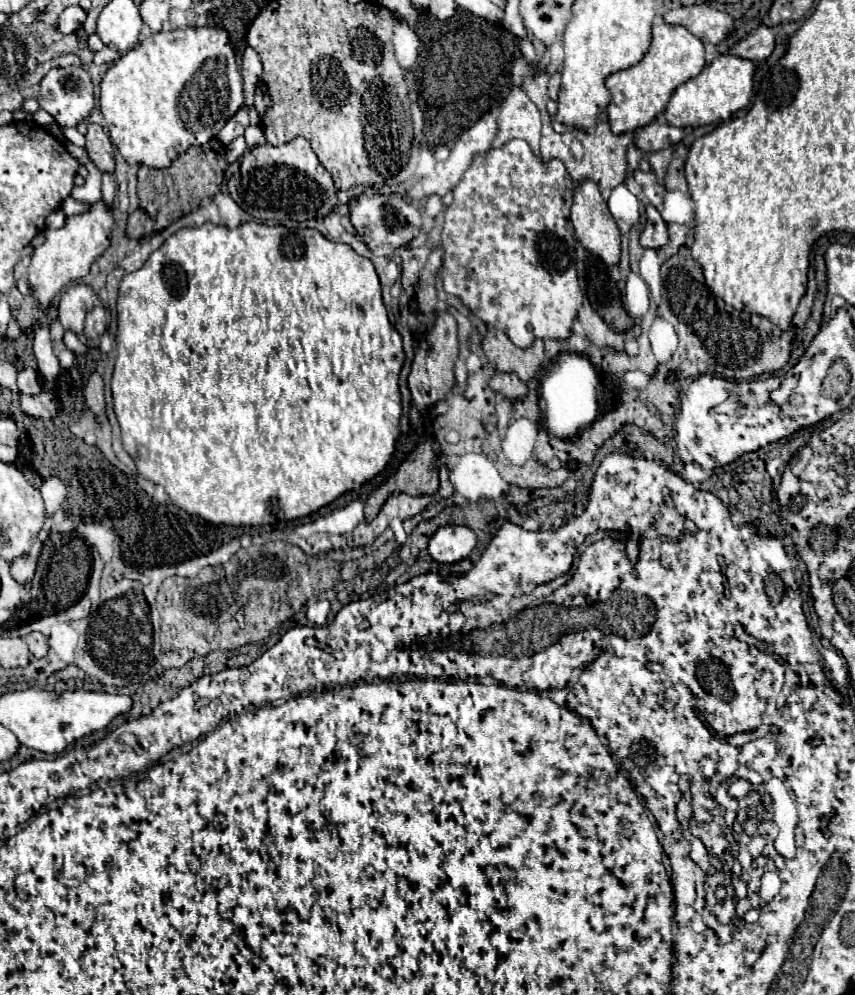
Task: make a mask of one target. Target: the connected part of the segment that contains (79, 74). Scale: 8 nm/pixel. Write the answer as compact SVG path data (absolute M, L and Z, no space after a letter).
M80 66L54 68L40 82L38 102L58 126L76 126L94 108L90 76Z

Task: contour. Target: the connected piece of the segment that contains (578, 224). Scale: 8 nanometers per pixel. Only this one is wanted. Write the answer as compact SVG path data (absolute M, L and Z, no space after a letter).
M582 180L576 190L574 190L574 204L572 204L572 214L570 220L576 230L576 238L580 244L590 250L592 254L600 256L608 266L618 264L620 260L620 230L604 202L604 198L598 192L598 186L592 180Z

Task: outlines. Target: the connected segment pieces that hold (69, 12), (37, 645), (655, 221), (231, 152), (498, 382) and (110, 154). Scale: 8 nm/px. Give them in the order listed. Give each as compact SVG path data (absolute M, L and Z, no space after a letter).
M68 6L58 18L58 30L62 34L72 34L76 32L76 28L82 26L84 20L86 20L86 12L80 6Z
M32 632L32 634L28 634L24 640L26 640L26 644L30 646L30 652L32 652L36 658L44 658L44 656L48 654L48 640L46 640L44 634Z
M646 206L646 226L640 234L640 244L644 248L660 248L668 242L668 230L666 222L658 214L654 206Z
M238 136L236 140L232 140L232 142L226 146L226 160L228 160L228 162L238 160L244 150L246 150L246 140L244 140L244 136Z
M496 372L494 376L492 376L492 380L490 380L490 386L496 390L496 392L500 392L504 398L508 398L508 400L516 400L516 398L520 398L520 396L526 396L526 392L528 392L528 386L526 386L526 382L522 382L516 374L512 374L512 372Z
M94 122L88 124L86 150L102 172L114 170L114 144L110 142L110 136L104 132L100 124L94 124Z

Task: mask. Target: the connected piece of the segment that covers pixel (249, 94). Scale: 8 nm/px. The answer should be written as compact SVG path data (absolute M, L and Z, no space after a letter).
M250 46L244 48L242 78L244 78L244 98L246 98L246 104L250 108L250 122L258 124L258 112L252 106L252 98L254 98L256 86L262 82L262 60L260 60L260 54Z

